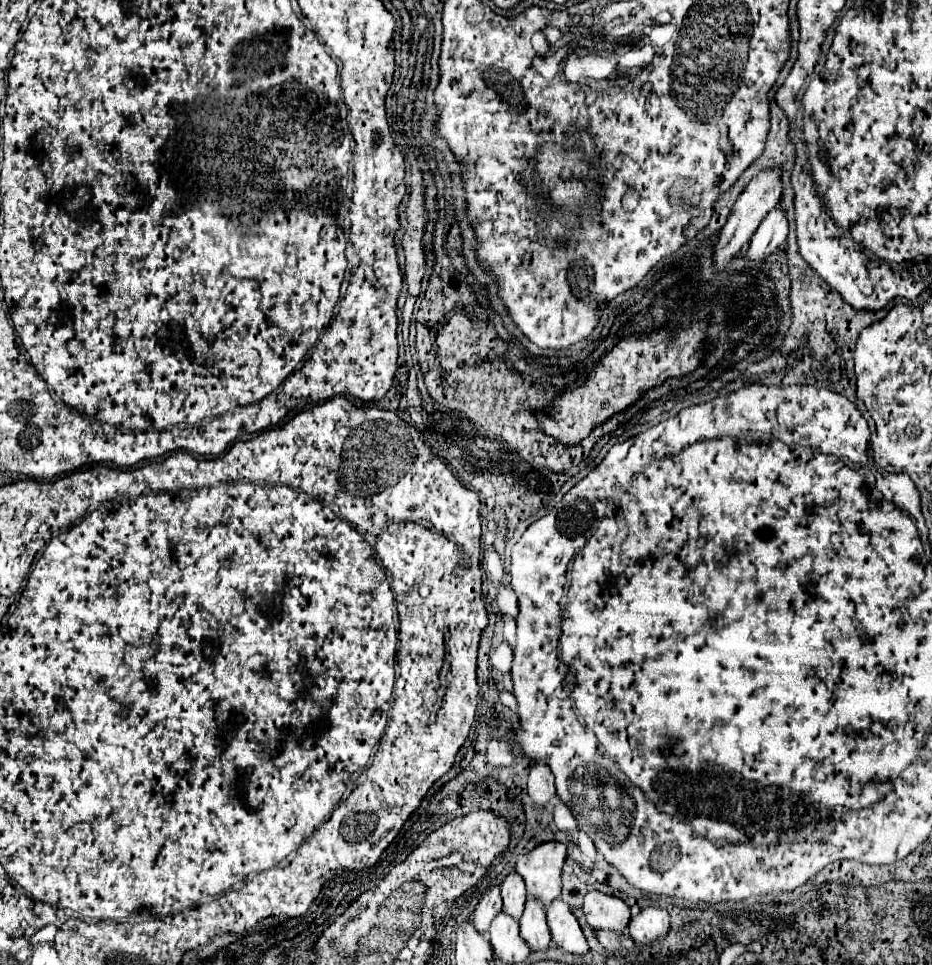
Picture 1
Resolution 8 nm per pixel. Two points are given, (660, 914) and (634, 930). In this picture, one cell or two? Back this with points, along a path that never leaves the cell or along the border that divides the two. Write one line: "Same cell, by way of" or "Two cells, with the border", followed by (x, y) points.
Same cell, by way of (646, 918)

